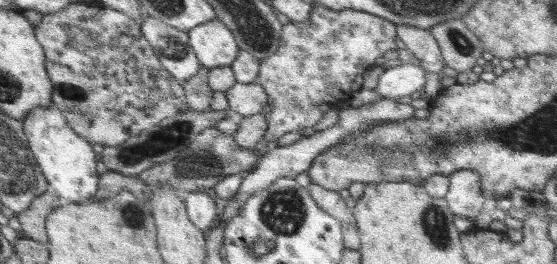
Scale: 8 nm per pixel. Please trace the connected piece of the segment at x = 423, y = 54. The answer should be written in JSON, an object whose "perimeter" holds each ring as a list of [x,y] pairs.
{"perimeter":[[[397,25],[397,36],[405,43],[407,49],[413,52],[427,72],[438,73],[446,66],[440,47],[429,30]]]}

